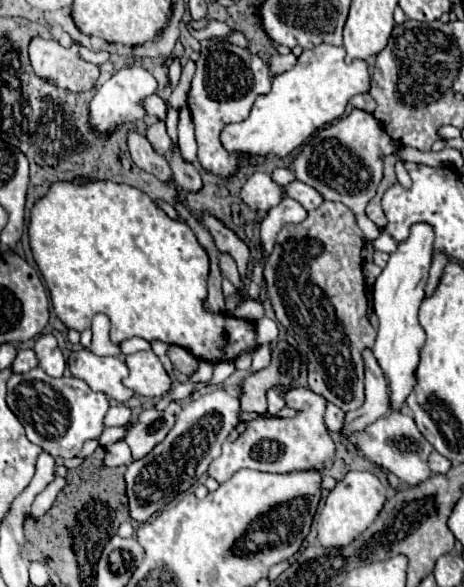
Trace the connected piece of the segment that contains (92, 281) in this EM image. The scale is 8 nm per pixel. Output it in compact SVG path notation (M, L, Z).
M54 181L46 195L42 195L32 211L30 211L30 227L28 227L28 235L30 235L30 247L32 247L32 255L34 261L40 269L40 273L44 284L48 289L50 300L54 305L54 313L56 317L68 327L68 329L76 329L78 333L82 333L84 329L90 329L92 325L92 317L98 313L108 315L110 323L112 323L112 343L120 345L126 339L132 337L142 337L146 341L164 341L170 345L178 345L184 347L186 351L190 351L194 357L202 357L206 361L224 361L224 359L236 359L236 355L244 349L256 347L256 329L254 323L244 321L244 319L236 319L236 317L228 317L228 315L220 315L220 313L208 313L204 309L204 297L206 297L206 281L208 281L208 271L210 271L210 261L206 251L202 249L202 245L196 241L194 233L188 229L186 223L182 221L172 221L144 191L132 187L132 185L124 185L124 183L112 183L112 181L86 181L86 183L78 183L78 181Z

